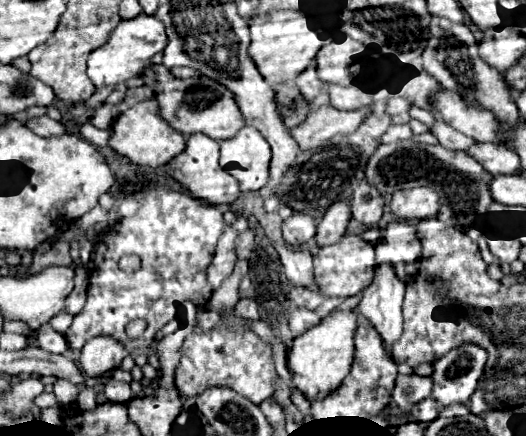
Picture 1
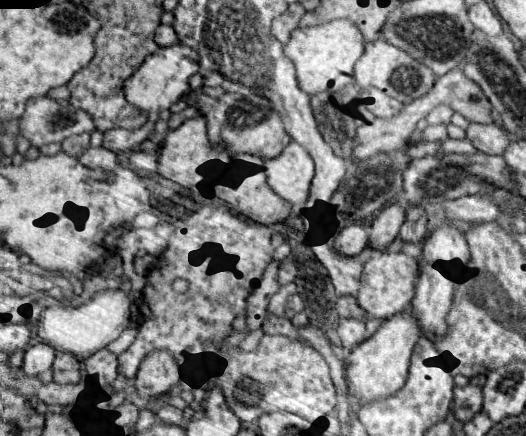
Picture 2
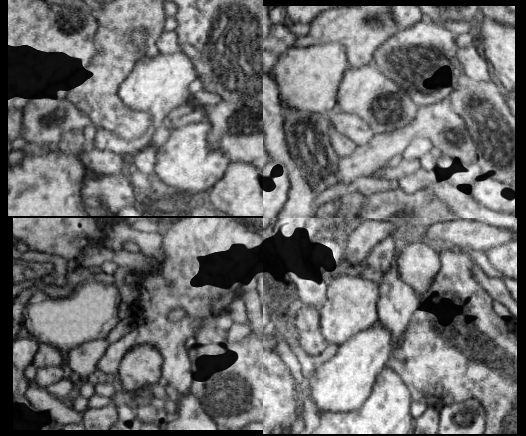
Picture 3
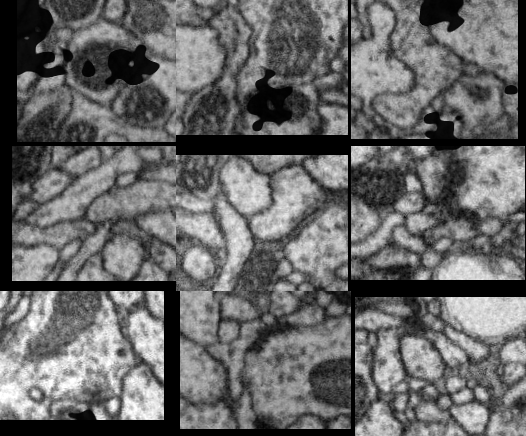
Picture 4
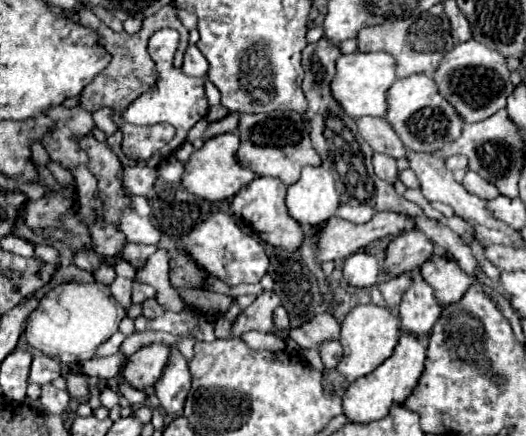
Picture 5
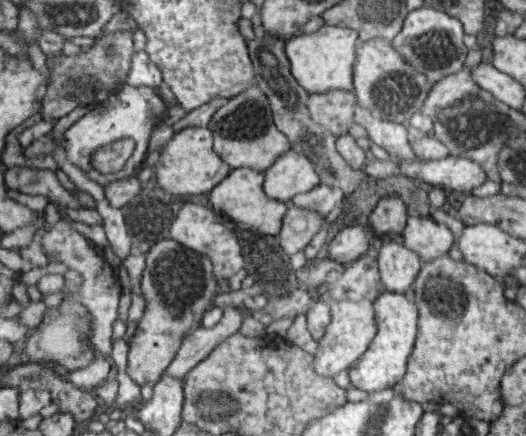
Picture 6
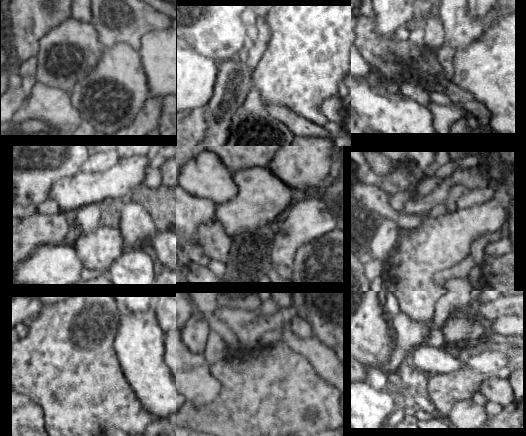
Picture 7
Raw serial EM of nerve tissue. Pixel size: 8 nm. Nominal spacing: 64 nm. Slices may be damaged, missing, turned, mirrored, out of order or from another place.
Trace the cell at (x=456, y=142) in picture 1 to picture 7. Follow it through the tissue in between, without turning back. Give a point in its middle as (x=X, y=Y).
(x=98, y=162)

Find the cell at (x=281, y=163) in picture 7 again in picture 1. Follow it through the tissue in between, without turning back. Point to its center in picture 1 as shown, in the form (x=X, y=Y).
(x=141, y=135)

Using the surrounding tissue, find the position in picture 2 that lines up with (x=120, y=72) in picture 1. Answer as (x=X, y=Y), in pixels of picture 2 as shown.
(x=159, y=97)

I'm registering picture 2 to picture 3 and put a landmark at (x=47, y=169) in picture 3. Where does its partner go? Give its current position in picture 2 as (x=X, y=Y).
(x=54, y=174)

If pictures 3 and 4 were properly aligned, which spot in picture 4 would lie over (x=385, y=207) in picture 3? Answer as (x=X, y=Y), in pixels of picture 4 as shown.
(x=149, y=196)

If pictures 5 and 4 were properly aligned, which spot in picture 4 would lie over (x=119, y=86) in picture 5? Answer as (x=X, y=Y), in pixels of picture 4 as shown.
(x=427, y=58)

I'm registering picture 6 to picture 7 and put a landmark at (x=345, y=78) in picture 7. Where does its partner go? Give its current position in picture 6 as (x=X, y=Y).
(x=157, y=70)

